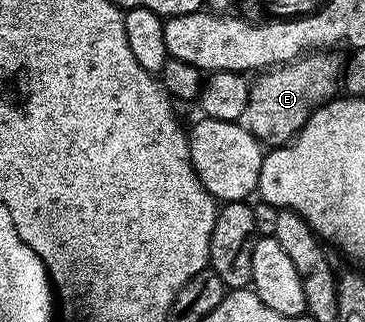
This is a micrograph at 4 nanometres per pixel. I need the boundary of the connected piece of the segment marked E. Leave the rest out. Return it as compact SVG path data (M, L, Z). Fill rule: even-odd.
M318 51L306 53L287 65L279 65L275 69L262 72L249 87L249 106L245 112L244 120L247 128L251 130L258 141L269 147L280 147L293 140L305 125L306 119L311 116L318 105L324 105L326 101L336 98L339 86L343 81L343 61L337 58L333 51Z

